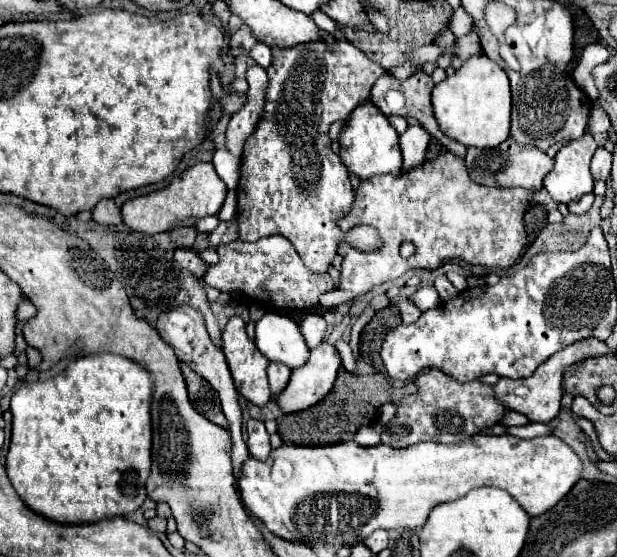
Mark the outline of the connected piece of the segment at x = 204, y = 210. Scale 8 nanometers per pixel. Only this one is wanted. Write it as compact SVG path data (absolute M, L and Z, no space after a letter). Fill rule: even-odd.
M198 162L192 168L188 168L182 176L174 178L166 188L124 202L122 218L128 226L132 226L132 230L138 230L144 234L168 232L180 226L196 226L200 218L218 214L227 192L228 188L216 174L212 162Z

